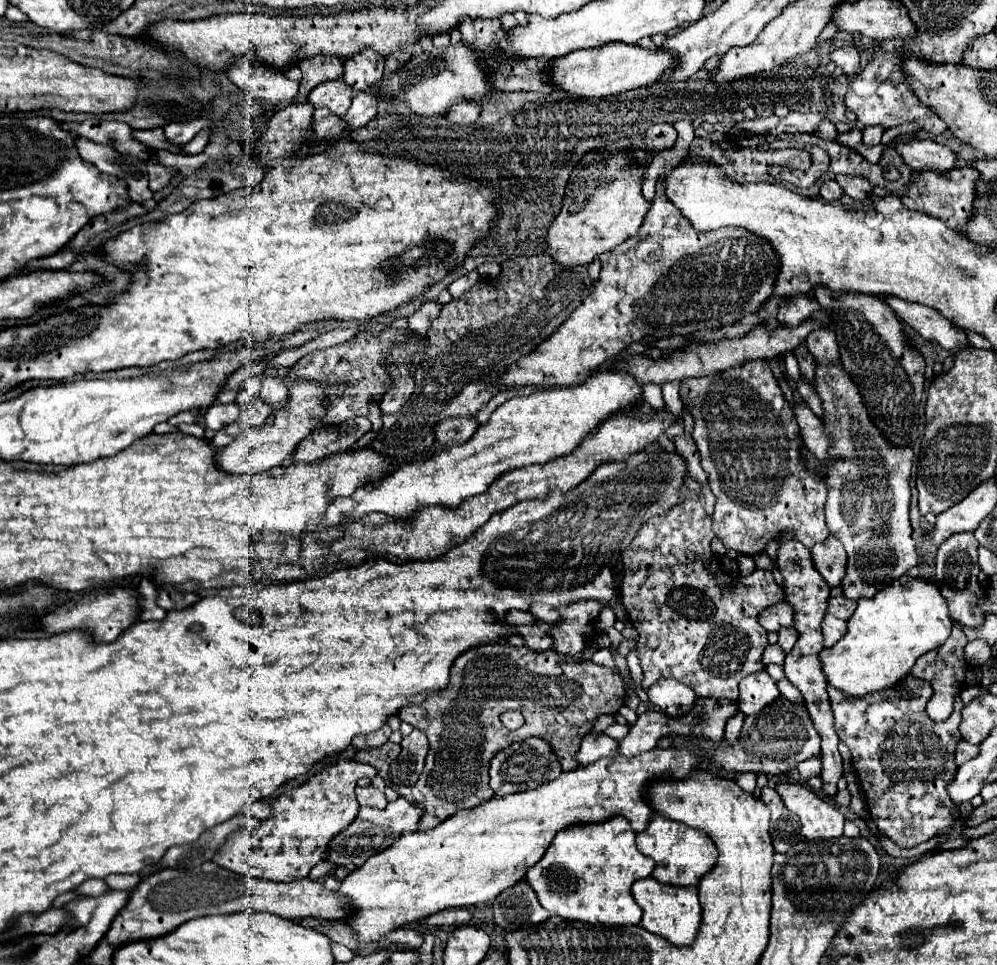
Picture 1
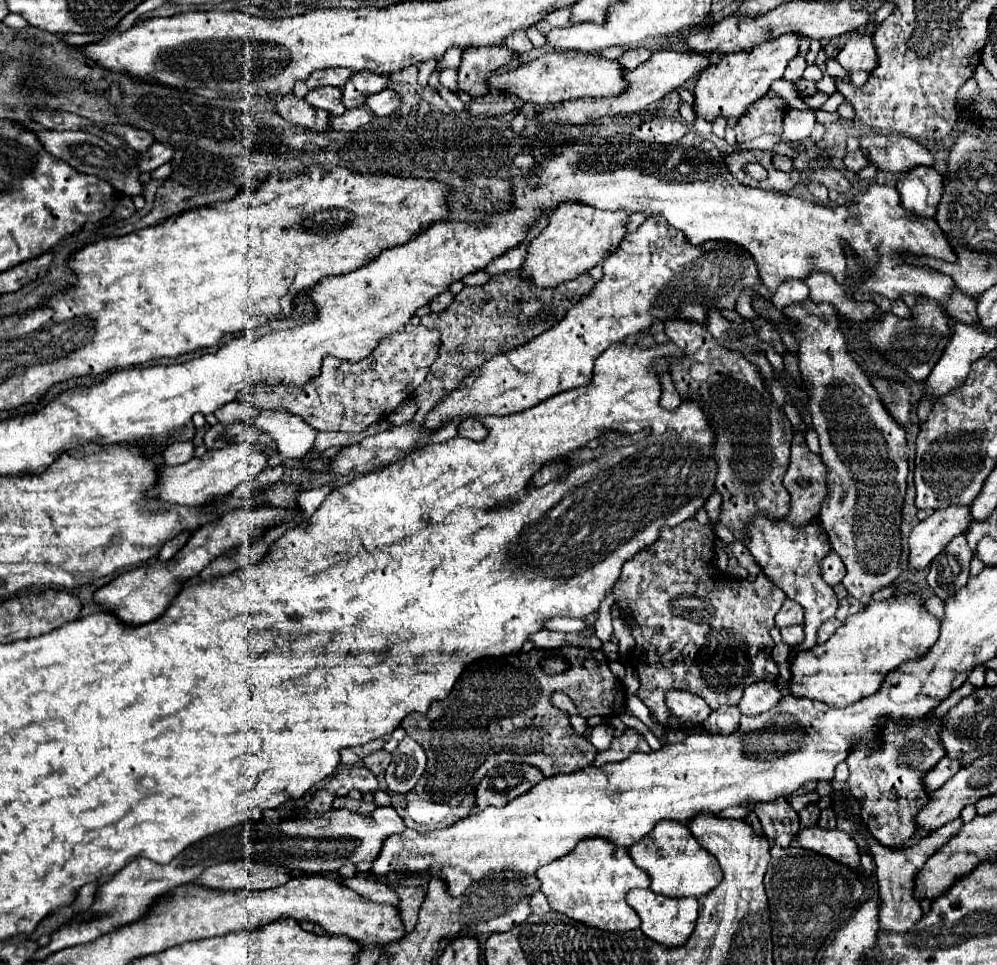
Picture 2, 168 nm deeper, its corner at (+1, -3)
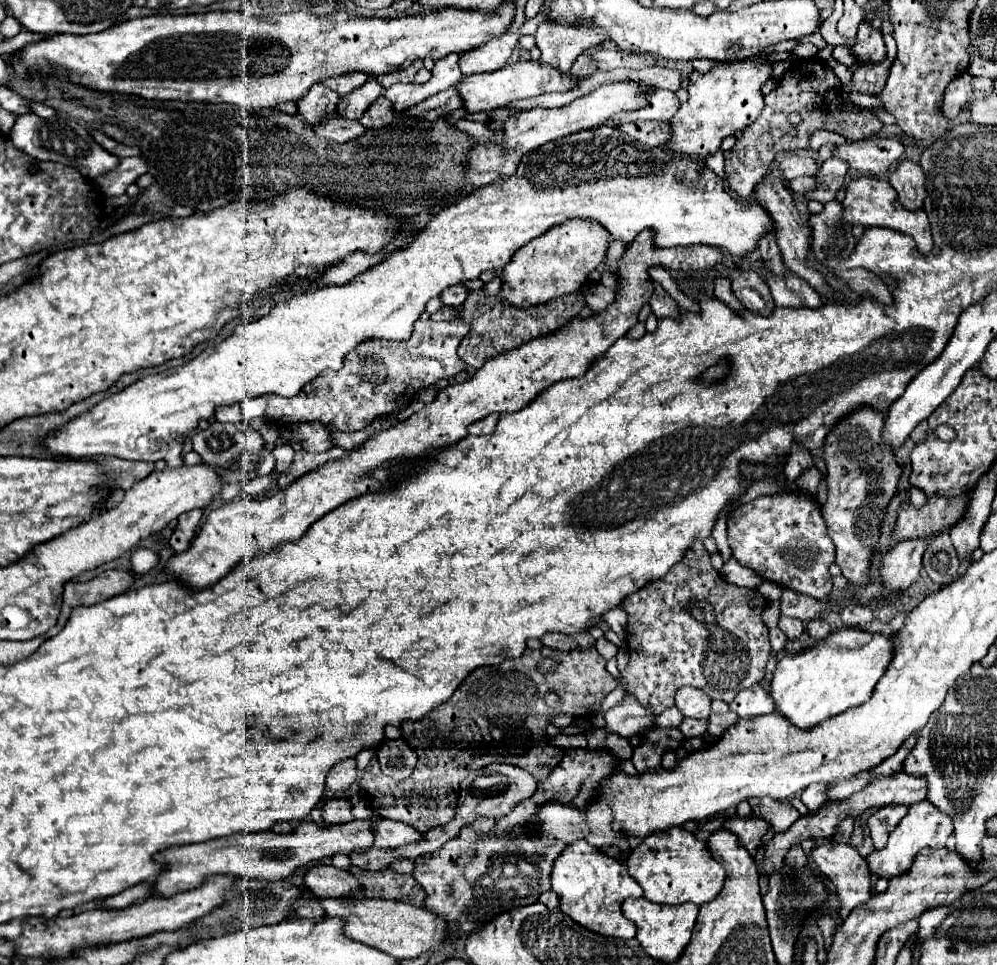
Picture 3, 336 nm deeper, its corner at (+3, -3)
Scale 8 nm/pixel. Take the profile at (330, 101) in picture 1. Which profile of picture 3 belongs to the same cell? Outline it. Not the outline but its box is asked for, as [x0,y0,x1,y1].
[297,84,341,124]

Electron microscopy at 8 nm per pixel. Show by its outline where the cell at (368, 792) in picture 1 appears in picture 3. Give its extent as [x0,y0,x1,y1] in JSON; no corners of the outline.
[321,796,353,824]

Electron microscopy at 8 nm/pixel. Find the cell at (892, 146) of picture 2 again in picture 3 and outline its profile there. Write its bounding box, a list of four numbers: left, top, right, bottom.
[833,138,905,174]

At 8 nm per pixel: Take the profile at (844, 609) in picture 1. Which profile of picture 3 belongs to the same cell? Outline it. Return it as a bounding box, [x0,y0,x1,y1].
[839,606,873,626]

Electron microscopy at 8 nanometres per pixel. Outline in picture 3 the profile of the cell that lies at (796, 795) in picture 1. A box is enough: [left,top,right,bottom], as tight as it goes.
[811,844,871,918]

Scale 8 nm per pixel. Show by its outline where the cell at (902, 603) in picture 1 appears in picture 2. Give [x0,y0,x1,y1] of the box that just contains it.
[789,594,939,706]

